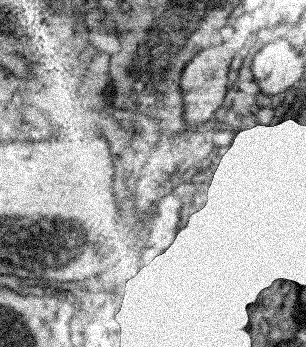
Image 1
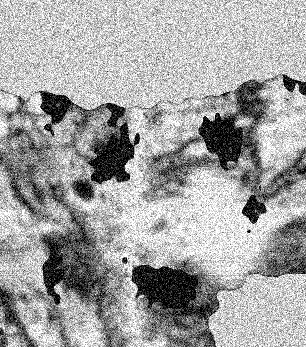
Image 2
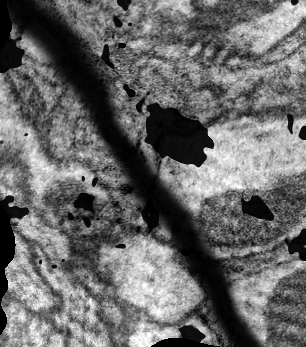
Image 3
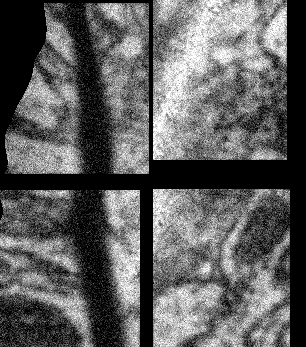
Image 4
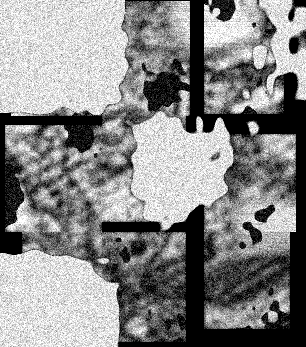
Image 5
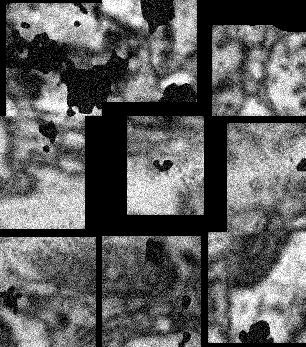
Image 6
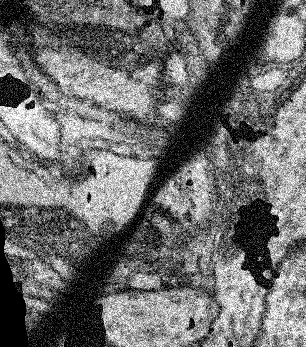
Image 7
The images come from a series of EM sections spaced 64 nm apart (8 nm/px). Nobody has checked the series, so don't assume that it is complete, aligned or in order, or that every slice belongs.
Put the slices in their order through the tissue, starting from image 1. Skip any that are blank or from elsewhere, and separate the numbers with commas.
1, 3, 4, 5, 7, 6, 2

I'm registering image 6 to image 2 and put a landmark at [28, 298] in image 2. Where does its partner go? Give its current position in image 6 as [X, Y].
[305, 284]

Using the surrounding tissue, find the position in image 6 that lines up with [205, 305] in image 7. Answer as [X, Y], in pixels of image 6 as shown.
[221, 334]

